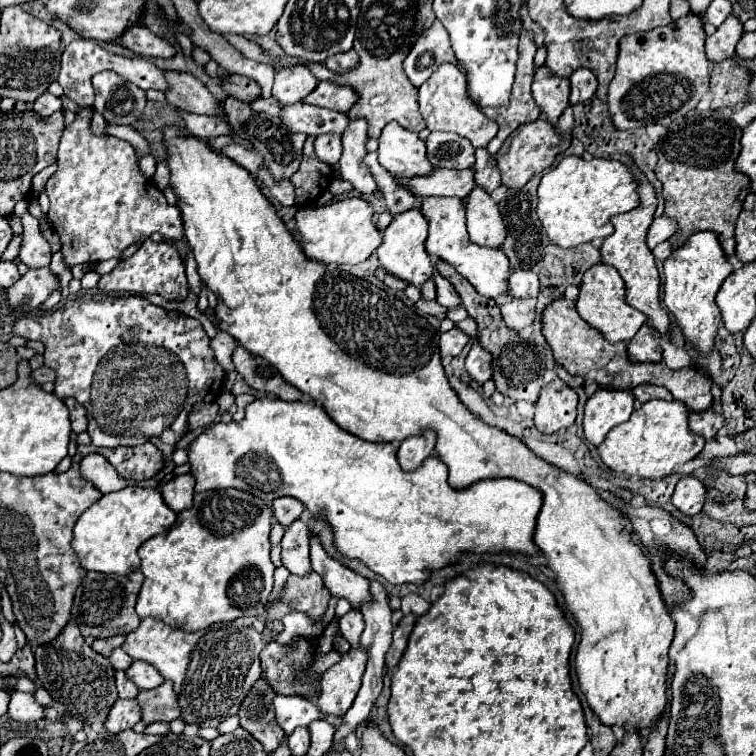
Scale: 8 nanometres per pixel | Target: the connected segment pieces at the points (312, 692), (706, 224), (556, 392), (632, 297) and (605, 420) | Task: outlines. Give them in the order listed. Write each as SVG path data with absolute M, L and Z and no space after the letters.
M302 637L298 639L296 647L292 649L282 647L278 643L268 643L260 655L262 671L266 681L278 691L280 695L300 695L308 699L316 699L320 691L320 679L300 683L298 677L302 671L310 667L310 643Z
M690 111L682 121L670 123L668 133L658 141L656 177L662 183L662 197L666 201L664 215L678 221L678 231L668 239L672 247L680 247L692 233L714 231L728 257L736 251L734 223L742 211L742 203L750 193L750 179L736 171L736 157L740 153L742 129L720 113L708 111L696 115Z
M554 379L542 387L540 397L536 401L534 423L538 431L550 435L560 429L568 429L574 425L578 407L578 395L570 389L562 379Z
M632 165L630 169L640 181L638 191L640 191L640 203L642 205L638 205L630 213L622 213L622 215L612 217L614 233L610 237L606 237L602 247L600 247L602 263L606 263L610 267L614 265L614 269L620 271L620 277L626 283L626 301L628 301L628 305L642 311L650 319L652 327L658 333L666 335L666 333L670 333L670 317L668 317L666 311L662 311L662 305L660 305L660 277L658 277L654 255L646 245L646 233L648 233L648 227L654 221L654 211L656 211L656 193L654 193L654 187L646 181L646 177L636 169L636 165Z
M600 389L588 401L584 409L584 435L592 445L600 445L608 431L632 415L632 393L616 389Z

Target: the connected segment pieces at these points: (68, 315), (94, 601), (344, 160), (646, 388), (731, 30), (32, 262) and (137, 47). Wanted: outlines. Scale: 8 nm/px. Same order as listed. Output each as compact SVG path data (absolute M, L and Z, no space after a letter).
M78 295L66 301L62 309L18 319L14 323L14 335L44 343L44 365L58 373L54 395L60 399L74 397L86 407L88 435L96 447L136 447L154 443L164 453L164 469L154 477L158 483L176 467L172 453L186 433L186 421L194 403L218 397L226 375L214 359L210 339L200 321L178 313L166 313L162 307L138 295Z
M134 571L132 575L106 575L106 573L86 573L84 581L76 589L76 599L72 605L72 619L78 623L84 637L92 635L96 639L112 637L112 635L128 635L140 625L140 617L134 611L144 575L142 571Z
M352 119L342 135L342 157L340 157L340 173L342 179L352 183L354 189L362 195L376 193L376 183L370 169L364 163L366 157L366 129L368 123L364 119Z
M638 385L638 387L632 389L632 393L634 393L638 403L646 403L650 399L666 399L668 389L656 387L656 385Z
M730 17L726 19L714 35L710 35L706 39L706 55L712 63L720 63L724 59L730 59L734 57L734 49L736 49L736 43L738 39L742 37L742 23L738 17Z
M29 211L23 214L20 219L23 225L22 235L24 235L22 249L18 255L20 261L24 265L28 265L28 269L48 267L50 265L50 245L40 233L38 219L29 214Z
M140 25L130 27L130 29L120 37L120 43L122 43L126 49L134 51L136 55L144 55L144 57L170 59L170 57L176 55L176 47L174 47L170 41L166 41L166 39L150 33L146 27L140 27Z

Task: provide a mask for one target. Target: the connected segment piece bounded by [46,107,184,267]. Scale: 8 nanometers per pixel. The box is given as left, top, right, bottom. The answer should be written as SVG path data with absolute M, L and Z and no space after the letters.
M82 107L76 113L76 119L70 125L66 125L60 139L60 149L58 149L58 161L56 161L58 169L46 183L46 193L50 197L48 219L62 241L60 251L68 267L74 267L78 263L98 263L104 259L120 257L124 249L128 249L136 241L148 239L154 231L158 231L162 237L170 241L182 239L182 233L184 233L180 209L174 205L168 205L166 197L158 191L156 183L154 181L150 183L150 179L142 175L134 147L128 141L96 135L92 131L90 127L92 111L94 111L92 107Z

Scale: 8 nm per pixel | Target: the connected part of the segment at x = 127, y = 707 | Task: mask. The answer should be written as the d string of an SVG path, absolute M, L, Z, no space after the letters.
M116 699L116 703L112 705L108 717L106 717L106 731L110 733L120 733L124 729L134 727L140 721L140 707L136 699Z

